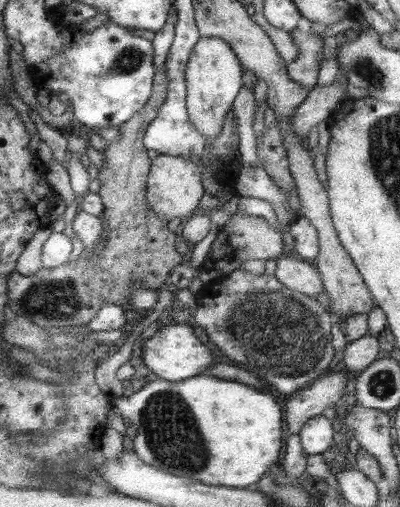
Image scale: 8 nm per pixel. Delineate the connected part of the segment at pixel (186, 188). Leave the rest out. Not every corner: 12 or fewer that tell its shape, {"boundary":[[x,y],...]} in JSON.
{"boundary":[[158,154],[144,190],[166,222],[190,219],[204,191],[200,169]]}

